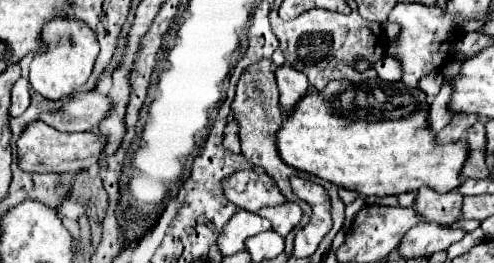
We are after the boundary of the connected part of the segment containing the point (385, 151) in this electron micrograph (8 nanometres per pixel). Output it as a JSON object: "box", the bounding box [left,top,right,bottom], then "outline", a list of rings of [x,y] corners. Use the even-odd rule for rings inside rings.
{"box":[275,81,467,197],"outline":[[[331,81],[323,91],[311,89],[299,99],[293,111],[283,117],[285,121],[275,135],[275,145],[281,159],[289,167],[357,191],[365,197],[401,195],[407,191],[417,191],[419,187],[431,187],[437,193],[447,193],[457,189],[461,183],[457,177],[459,169],[463,167],[463,157],[467,157],[467,145],[463,145],[463,141],[435,145],[433,133],[427,127],[427,111],[427,95],[417,87],[407,87],[403,81]]]}

